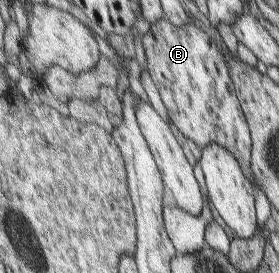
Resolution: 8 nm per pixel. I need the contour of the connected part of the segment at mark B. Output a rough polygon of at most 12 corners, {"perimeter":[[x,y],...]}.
{"perimeter":[[196,25],[143,37],[171,120],[228,148],[256,184],[254,147],[228,65]]}

